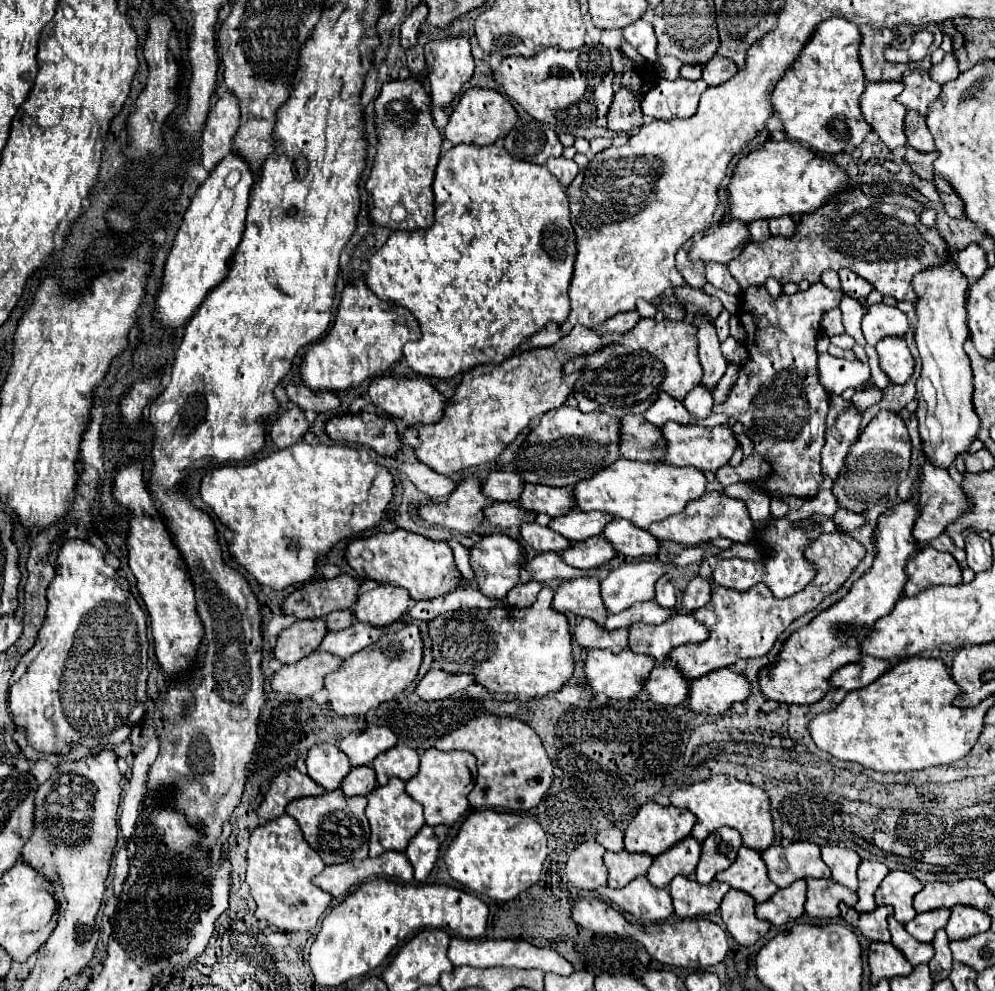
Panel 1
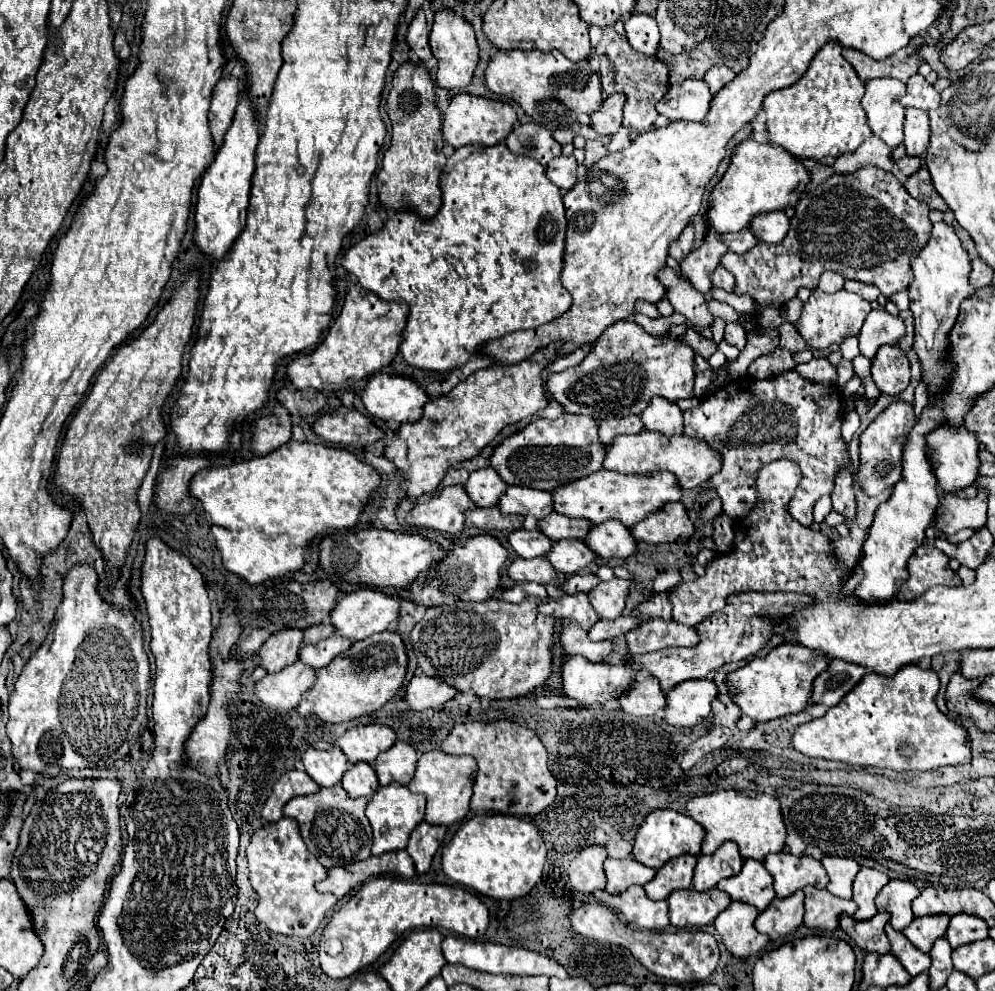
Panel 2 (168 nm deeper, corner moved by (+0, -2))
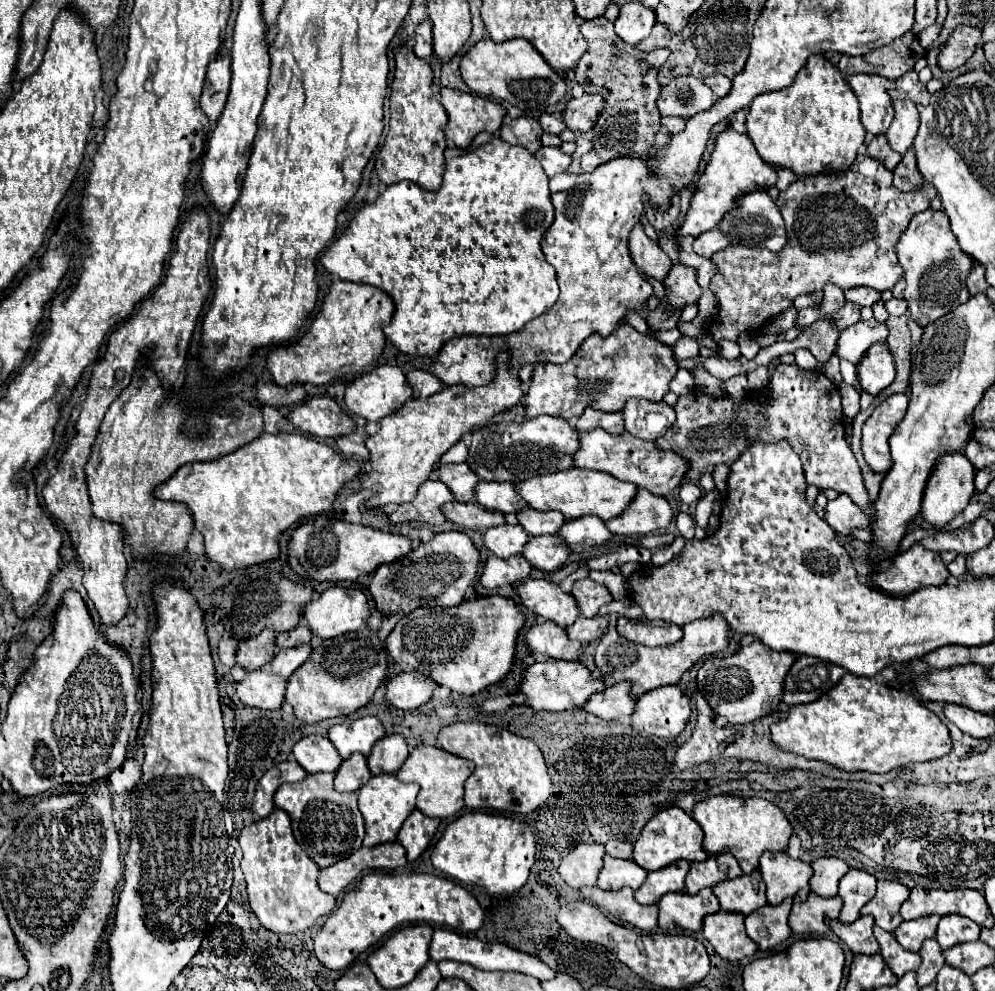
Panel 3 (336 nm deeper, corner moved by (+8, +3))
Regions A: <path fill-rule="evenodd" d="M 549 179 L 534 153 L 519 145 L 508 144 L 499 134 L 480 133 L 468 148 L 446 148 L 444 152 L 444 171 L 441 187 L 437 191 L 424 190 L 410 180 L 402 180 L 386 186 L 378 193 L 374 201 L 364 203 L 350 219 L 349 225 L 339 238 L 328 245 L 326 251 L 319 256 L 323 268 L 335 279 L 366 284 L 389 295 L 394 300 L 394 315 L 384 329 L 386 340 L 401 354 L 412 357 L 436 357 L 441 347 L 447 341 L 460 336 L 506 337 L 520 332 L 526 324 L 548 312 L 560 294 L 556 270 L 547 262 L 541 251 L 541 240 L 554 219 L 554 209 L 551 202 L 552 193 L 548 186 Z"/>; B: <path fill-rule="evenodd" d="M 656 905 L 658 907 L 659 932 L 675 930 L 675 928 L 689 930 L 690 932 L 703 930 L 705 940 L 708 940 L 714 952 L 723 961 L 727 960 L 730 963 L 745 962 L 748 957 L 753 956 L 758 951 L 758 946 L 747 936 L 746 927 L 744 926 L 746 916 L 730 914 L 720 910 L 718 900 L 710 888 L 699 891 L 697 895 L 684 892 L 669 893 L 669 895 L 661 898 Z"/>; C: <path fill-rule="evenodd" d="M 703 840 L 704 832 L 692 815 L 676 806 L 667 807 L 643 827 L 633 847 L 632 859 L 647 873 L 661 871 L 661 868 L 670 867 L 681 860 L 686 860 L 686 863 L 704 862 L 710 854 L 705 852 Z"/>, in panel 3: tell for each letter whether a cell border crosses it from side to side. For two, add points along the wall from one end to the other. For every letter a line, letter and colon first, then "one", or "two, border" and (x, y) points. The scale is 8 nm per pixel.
A: one
B: two, border (719, 908), (714, 913), (709, 913), (703, 919), (702, 929)
C: one

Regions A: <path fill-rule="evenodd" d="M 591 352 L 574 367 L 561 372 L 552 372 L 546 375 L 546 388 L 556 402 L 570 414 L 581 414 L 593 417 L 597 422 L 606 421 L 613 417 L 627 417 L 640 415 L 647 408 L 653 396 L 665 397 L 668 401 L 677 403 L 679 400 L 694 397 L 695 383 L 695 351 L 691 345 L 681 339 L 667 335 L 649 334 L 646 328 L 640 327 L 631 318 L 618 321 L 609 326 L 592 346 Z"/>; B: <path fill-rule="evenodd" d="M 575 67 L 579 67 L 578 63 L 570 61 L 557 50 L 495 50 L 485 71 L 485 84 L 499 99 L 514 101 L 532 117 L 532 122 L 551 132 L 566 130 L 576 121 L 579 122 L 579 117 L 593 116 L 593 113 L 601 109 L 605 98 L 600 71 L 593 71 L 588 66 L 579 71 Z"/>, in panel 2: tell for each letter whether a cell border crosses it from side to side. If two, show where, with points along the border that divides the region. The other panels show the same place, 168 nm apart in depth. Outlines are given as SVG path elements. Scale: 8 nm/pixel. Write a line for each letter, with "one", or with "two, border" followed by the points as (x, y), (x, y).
A: one
B: one

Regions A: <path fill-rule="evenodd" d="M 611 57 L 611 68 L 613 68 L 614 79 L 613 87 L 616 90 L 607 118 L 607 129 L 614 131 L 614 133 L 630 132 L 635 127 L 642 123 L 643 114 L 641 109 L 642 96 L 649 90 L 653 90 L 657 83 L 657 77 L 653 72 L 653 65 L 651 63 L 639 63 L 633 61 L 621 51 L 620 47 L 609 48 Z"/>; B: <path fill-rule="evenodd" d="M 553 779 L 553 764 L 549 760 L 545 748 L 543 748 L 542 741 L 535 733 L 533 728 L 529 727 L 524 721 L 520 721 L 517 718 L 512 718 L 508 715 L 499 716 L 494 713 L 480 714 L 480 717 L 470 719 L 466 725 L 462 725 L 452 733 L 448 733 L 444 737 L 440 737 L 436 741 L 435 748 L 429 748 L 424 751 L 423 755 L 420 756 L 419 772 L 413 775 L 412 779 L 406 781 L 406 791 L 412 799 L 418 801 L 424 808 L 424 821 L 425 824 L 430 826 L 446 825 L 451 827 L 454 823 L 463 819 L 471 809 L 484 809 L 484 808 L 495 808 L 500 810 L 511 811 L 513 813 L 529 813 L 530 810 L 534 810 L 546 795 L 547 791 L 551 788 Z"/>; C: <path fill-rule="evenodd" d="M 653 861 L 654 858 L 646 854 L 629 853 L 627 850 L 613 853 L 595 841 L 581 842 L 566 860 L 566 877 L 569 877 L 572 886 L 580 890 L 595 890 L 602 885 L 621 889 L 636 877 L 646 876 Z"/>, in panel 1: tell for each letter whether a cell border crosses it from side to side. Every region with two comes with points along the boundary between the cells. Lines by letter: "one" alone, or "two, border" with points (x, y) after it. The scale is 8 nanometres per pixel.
A: two, border (616, 90), (620, 87), (627, 88), (639, 100)
B: two, border (435, 748), (443, 751), (466, 750), (475, 758), (474, 784), (467, 795), (471, 808)
C: two, border (606, 851), (603, 854), (603, 862), (607, 869), (606, 884)

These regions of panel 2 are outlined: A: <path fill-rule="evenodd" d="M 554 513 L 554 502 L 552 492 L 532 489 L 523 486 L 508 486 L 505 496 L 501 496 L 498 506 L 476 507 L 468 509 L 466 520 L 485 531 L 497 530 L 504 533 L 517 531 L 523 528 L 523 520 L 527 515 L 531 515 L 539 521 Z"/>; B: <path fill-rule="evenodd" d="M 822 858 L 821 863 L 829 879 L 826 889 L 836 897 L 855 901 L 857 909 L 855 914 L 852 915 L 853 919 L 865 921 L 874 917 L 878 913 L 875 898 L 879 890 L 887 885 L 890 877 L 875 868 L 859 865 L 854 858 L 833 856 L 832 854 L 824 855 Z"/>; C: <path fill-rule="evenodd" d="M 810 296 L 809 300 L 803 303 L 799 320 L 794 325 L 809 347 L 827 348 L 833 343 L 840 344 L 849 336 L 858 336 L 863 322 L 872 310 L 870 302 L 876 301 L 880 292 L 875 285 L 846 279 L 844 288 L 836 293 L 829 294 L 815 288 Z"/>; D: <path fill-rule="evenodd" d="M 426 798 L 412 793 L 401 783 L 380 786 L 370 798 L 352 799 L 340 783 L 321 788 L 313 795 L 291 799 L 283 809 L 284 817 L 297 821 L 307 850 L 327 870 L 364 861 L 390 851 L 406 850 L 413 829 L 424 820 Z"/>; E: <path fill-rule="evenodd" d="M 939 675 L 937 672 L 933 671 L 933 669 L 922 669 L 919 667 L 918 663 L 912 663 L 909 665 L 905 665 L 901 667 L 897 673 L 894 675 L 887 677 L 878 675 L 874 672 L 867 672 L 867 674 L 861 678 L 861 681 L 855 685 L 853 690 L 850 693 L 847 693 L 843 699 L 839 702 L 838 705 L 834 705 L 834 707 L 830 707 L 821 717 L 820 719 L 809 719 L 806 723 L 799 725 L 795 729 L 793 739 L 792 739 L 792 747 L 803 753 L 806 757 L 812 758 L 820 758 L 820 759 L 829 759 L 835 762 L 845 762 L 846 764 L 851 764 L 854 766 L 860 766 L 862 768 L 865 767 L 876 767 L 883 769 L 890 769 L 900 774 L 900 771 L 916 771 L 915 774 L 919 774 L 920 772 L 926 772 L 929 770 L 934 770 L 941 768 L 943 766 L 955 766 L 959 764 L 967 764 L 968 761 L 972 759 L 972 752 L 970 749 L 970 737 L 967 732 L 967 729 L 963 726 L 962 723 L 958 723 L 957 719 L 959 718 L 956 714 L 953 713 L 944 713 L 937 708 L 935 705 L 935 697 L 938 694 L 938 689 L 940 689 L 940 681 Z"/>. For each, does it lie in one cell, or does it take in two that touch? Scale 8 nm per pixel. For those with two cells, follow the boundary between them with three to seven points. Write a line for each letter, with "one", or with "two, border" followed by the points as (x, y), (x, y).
A: two, border (498, 505), (498, 509), (502, 513), (513, 513), (523, 517)
B: two, border (861, 866), (856, 872), (851, 886), (852, 899)
C: two, border (843, 288), (857, 294), (870, 301)
D: two, border (368, 798), (365, 815), (371, 827), (372, 842), (370, 853), (372, 855)
E: one

